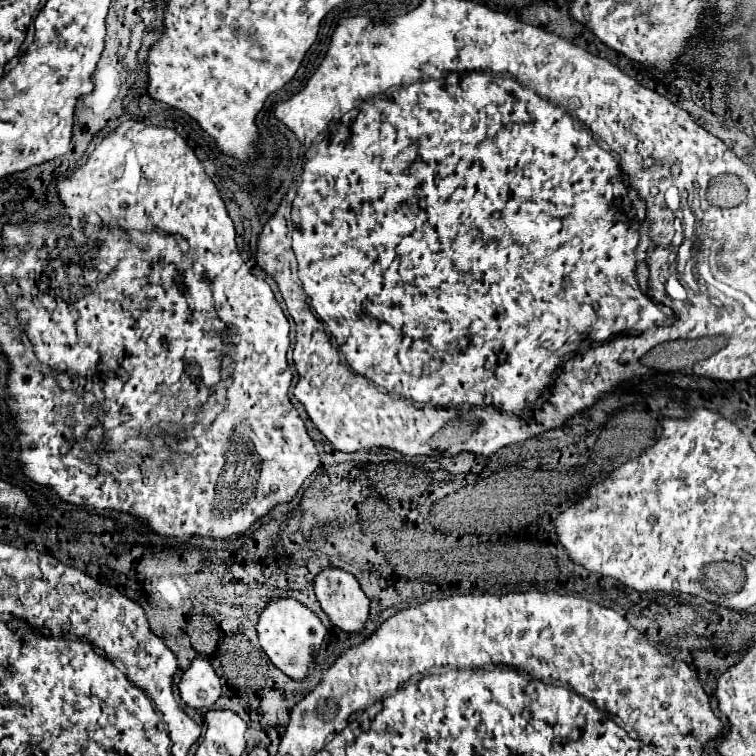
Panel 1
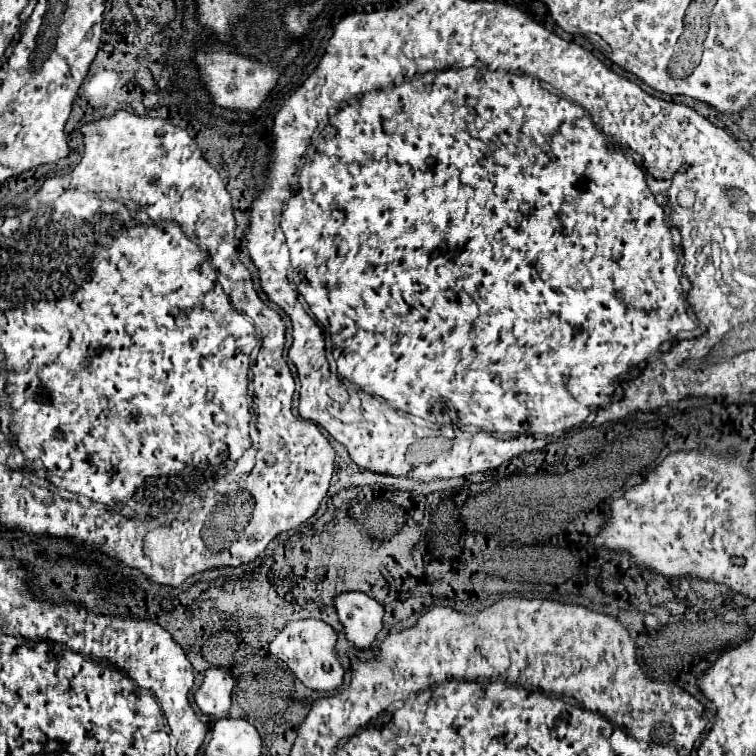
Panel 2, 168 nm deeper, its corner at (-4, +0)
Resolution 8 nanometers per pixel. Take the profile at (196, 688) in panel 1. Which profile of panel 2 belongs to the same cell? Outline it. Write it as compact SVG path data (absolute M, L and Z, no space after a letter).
M209 667L203 673L203 683L193 693L193 699L205 715L213 715L213 717L221 719L229 711L233 685L235 685L235 681L227 673L223 673L217 667Z

